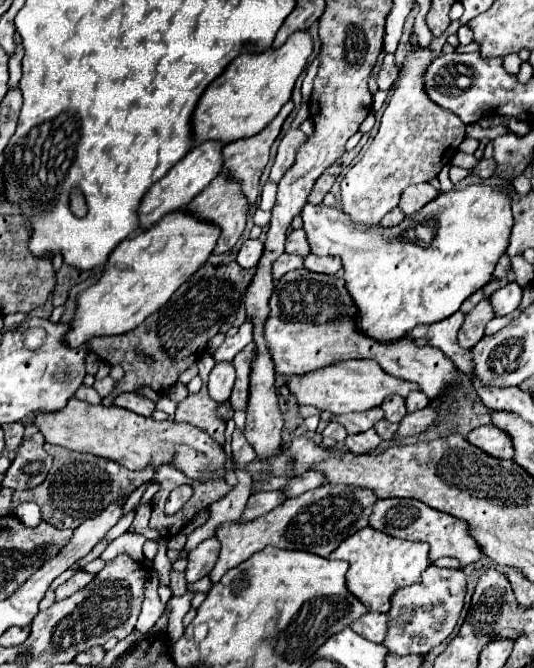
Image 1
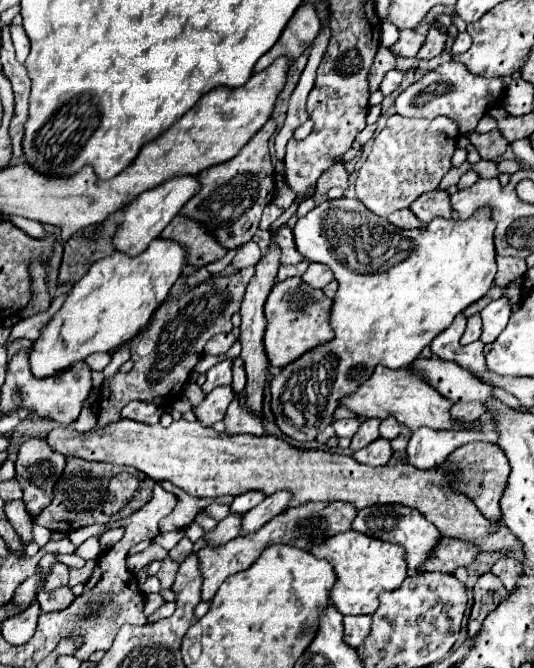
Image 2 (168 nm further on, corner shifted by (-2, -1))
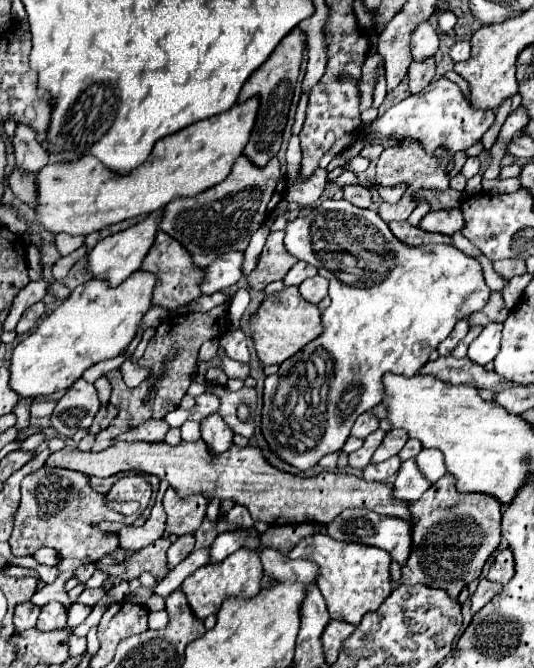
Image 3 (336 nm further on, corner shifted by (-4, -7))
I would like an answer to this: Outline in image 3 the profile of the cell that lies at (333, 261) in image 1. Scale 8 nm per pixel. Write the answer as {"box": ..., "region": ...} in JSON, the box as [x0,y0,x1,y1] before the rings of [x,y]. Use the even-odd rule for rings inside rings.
{"box":[299,274,329,304],"region":[[[319,274],[313,276],[313,278],[307,278],[299,286],[303,298],[309,300],[309,302],[313,302],[313,304],[319,304],[327,296],[327,288],[329,288],[329,280],[323,278],[323,276],[319,276]]]}

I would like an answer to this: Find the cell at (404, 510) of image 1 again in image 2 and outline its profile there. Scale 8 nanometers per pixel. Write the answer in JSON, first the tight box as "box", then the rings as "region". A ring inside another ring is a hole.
{"box":[351,504,441,570],"region":[[[383,504],[383,506],[363,508],[357,512],[351,528],[361,534],[367,534],[371,538],[403,546],[405,548],[405,562],[407,562],[407,568],[411,568],[411,570],[415,570],[419,564],[423,564],[427,560],[431,548],[437,546],[439,536],[441,536],[439,530],[429,520],[425,520],[425,516],[421,516],[417,510],[401,506],[401,504]]]}

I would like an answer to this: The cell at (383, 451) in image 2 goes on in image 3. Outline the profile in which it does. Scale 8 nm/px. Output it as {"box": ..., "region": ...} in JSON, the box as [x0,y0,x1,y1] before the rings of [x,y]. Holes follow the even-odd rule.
{"box":[363,456,401,482],"region":[[[391,456],[379,464],[367,464],[363,468],[363,478],[365,480],[375,480],[375,482],[385,482],[389,480],[401,466],[401,460],[399,456]]]}

